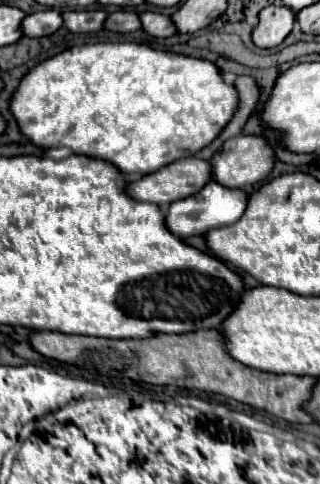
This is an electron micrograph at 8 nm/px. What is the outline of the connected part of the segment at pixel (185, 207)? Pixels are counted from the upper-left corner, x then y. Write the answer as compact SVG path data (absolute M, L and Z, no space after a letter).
M211 181L197 195L171 203L167 209L167 215L165 215L165 225L169 227L169 231L173 235L183 237L183 239L191 237L191 235L203 235L213 227L235 223L245 211L245 199L247 199L247 193L243 189L227 189L227 187Z

